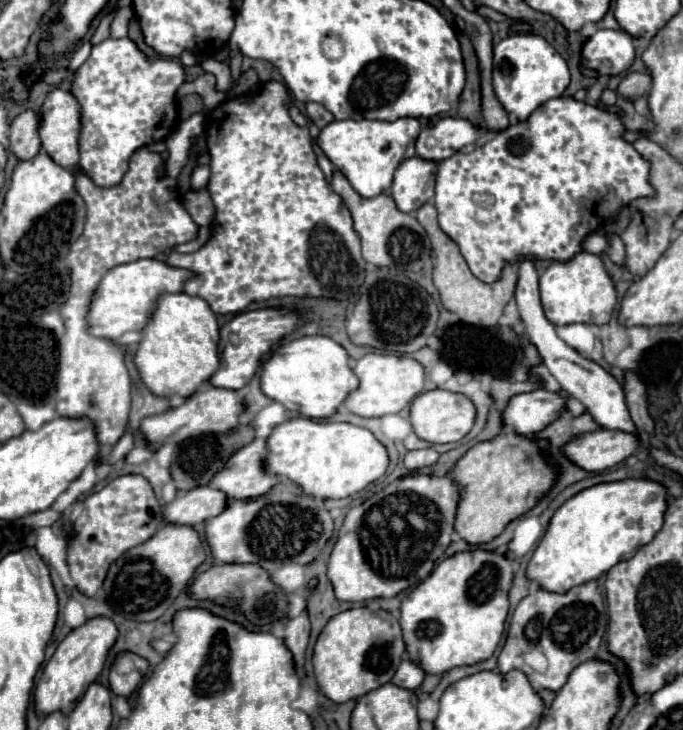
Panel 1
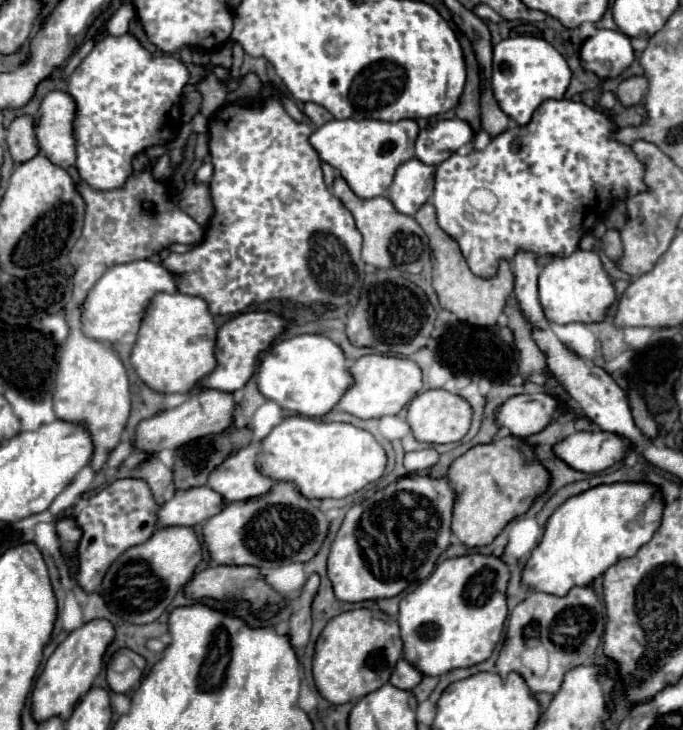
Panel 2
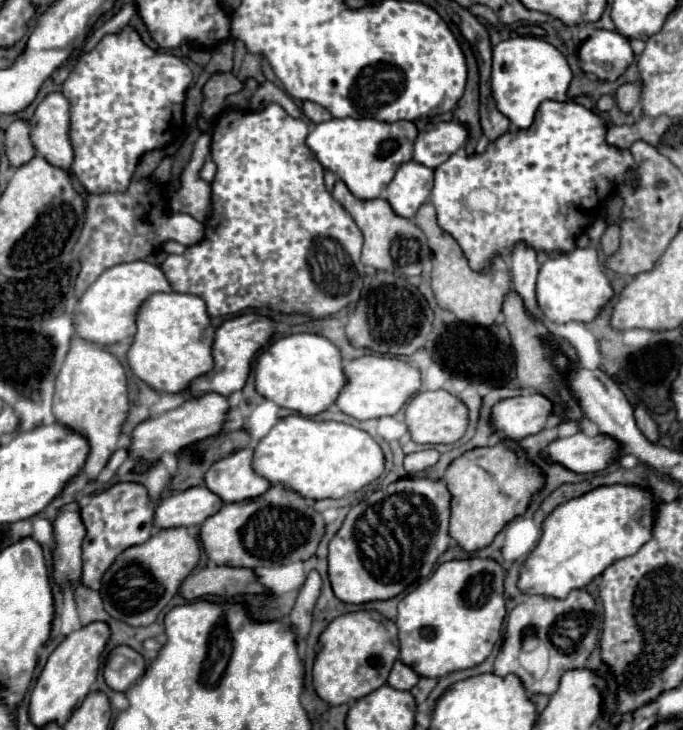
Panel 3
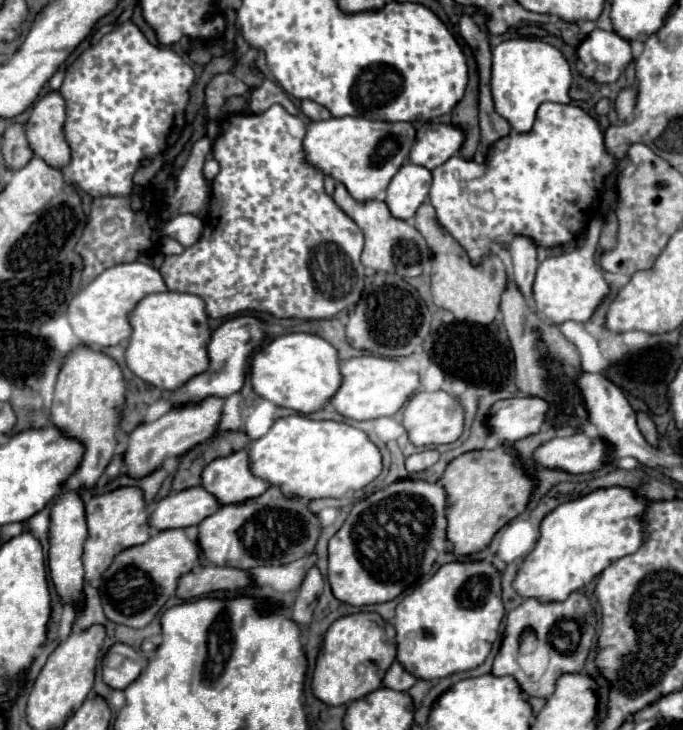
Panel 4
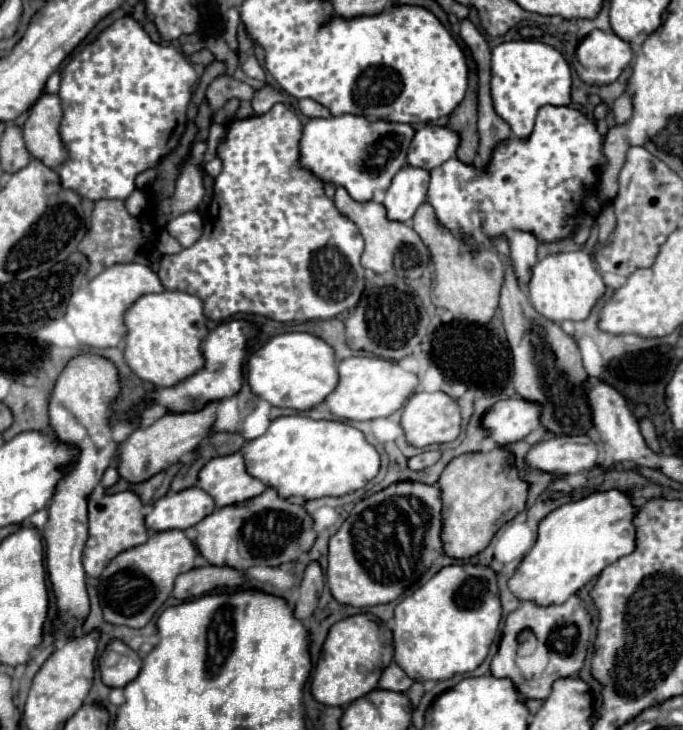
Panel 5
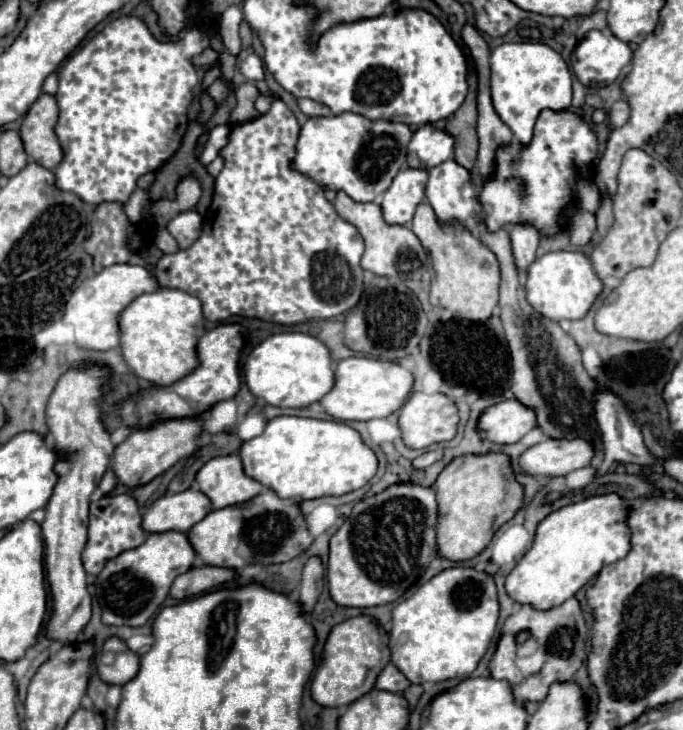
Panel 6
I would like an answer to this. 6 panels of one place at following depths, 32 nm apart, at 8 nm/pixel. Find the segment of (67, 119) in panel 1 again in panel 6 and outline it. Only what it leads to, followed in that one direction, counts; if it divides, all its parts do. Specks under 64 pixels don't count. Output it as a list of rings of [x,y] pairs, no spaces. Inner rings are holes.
[[[40,94],[36,102],[30,106],[22,126],[20,138],[24,152],[36,164],[54,170],[62,160],[62,148],[54,134],[54,126],[58,120],[58,102],[50,94]]]

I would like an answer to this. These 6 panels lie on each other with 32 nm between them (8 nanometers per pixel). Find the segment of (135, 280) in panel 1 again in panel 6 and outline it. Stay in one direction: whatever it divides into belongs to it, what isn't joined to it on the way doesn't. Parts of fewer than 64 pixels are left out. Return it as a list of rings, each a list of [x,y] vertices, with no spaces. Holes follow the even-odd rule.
[[[114,264],[98,274],[90,276],[72,292],[62,320],[70,326],[74,326],[76,346],[84,350],[110,350],[118,346],[118,314],[140,294],[152,292],[158,288],[156,278],[142,266],[132,264]]]

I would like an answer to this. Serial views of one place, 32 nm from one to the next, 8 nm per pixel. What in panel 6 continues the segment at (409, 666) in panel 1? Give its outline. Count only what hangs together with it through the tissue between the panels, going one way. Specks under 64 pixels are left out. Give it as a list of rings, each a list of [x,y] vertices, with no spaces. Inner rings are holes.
[[[394,664],[384,666],[384,672],[380,672],[380,676],[376,678],[374,688],[376,690],[388,690],[388,692],[402,692],[406,690],[406,686],[410,686],[410,682],[402,676],[400,670],[396,670]]]

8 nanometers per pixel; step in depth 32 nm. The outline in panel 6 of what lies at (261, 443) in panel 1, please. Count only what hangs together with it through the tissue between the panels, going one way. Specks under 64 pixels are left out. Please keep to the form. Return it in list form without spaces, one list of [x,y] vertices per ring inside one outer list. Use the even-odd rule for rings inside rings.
[[[236,454],[206,462],[196,474],[196,486],[212,500],[214,508],[244,504],[262,490],[260,482],[244,474],[242,462]]]

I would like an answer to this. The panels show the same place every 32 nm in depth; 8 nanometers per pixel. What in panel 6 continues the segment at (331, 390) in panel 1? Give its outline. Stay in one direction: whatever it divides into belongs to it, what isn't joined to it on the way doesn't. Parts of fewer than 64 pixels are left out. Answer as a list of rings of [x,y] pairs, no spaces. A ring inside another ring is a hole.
[[[282,332],[282,334],[268,336],[266,340],[262,340],[258,346],[250,350],[250,354],[244,358],[242,368],[244,368],[246,386],[250,388],[250,392],[256,398],[262,398],[270,406],[304,408],[318,402],[334,386],[334,360],[330,358],[330,350],[318,338],[302,332]]]

